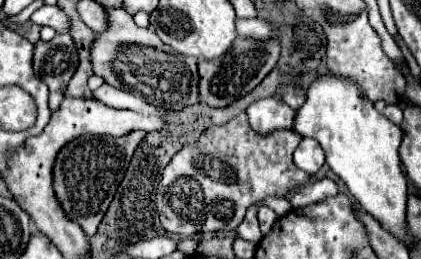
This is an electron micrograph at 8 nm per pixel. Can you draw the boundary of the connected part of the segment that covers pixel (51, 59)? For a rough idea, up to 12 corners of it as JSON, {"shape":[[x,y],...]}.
{"shape":[[70,33],[36,43],[34,71],[58,111],[78,67]]}

